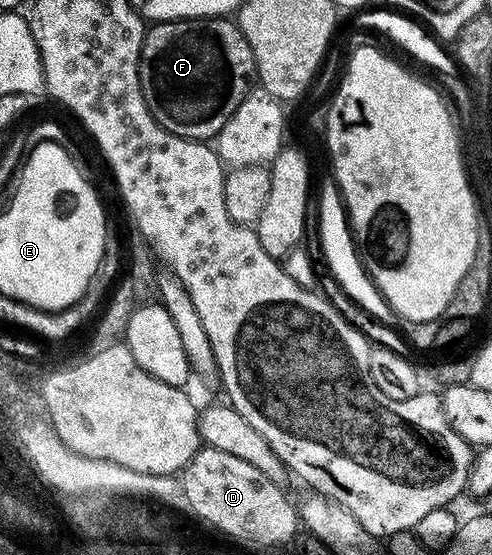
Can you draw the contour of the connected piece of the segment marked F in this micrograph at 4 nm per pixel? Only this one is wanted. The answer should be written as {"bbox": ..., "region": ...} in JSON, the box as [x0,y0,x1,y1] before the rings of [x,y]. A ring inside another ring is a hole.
{"bbox":[140,16,256,141],"region":[[[206,16],[198,20],[162,20],[153,23],[145,31],[142,50],[140,51],[140,85],[142,86],[142,94],[152,117],[170,134],[181,136],[187,140],[211,141],[222,130],[222,126],[226,126],[226,122],[232,117],[234,110],[238,110],[241,102],[250,95],[251,88],[248,87],[254,84],[256,79],[254,50],[250,50],[250,42],[246,42],[246,38],[235,19],[223,16]]]}

